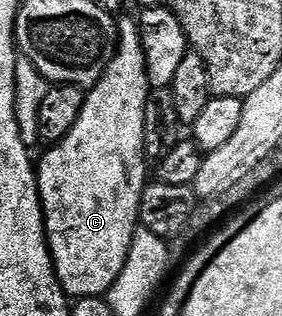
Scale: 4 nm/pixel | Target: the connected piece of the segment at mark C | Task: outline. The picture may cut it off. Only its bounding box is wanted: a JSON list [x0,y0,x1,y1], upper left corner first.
[35,16,151,299]

